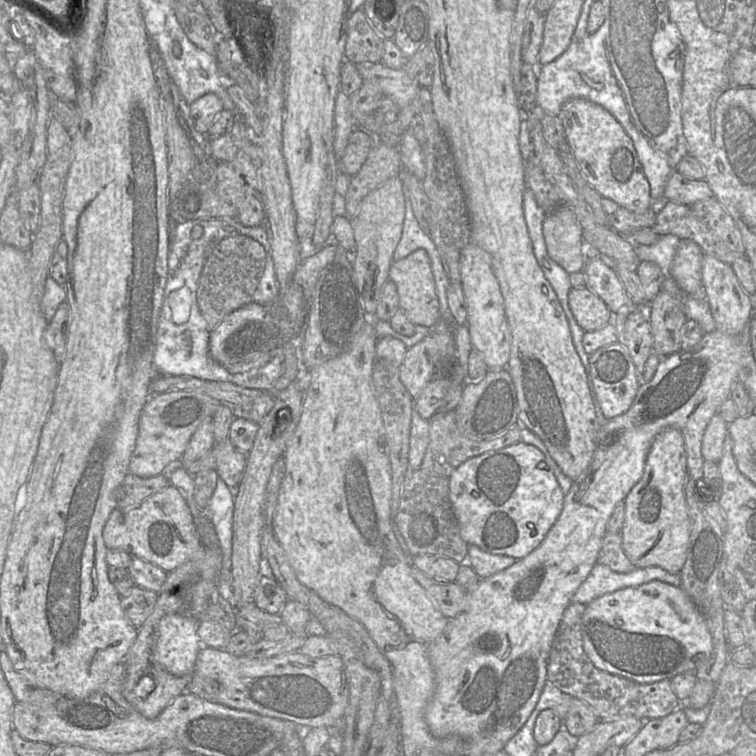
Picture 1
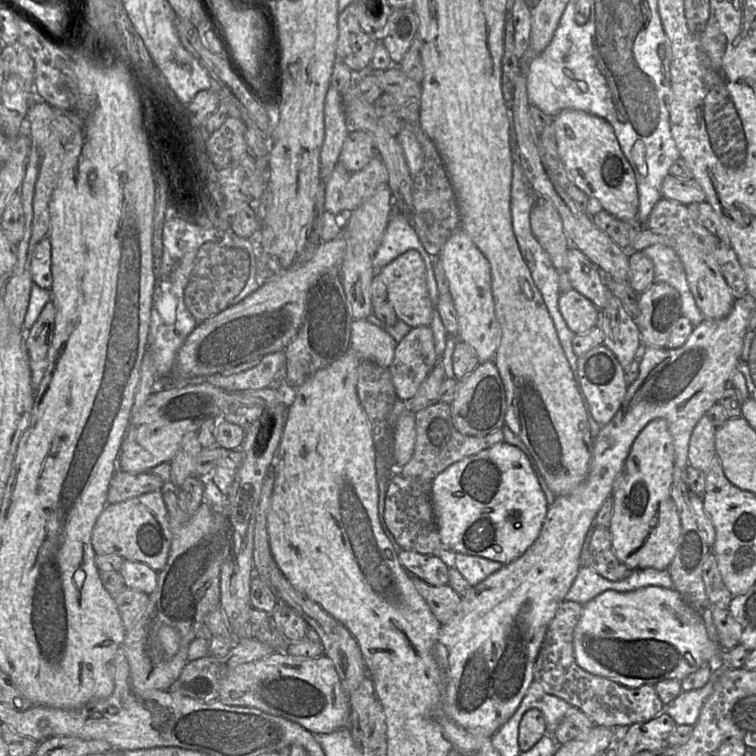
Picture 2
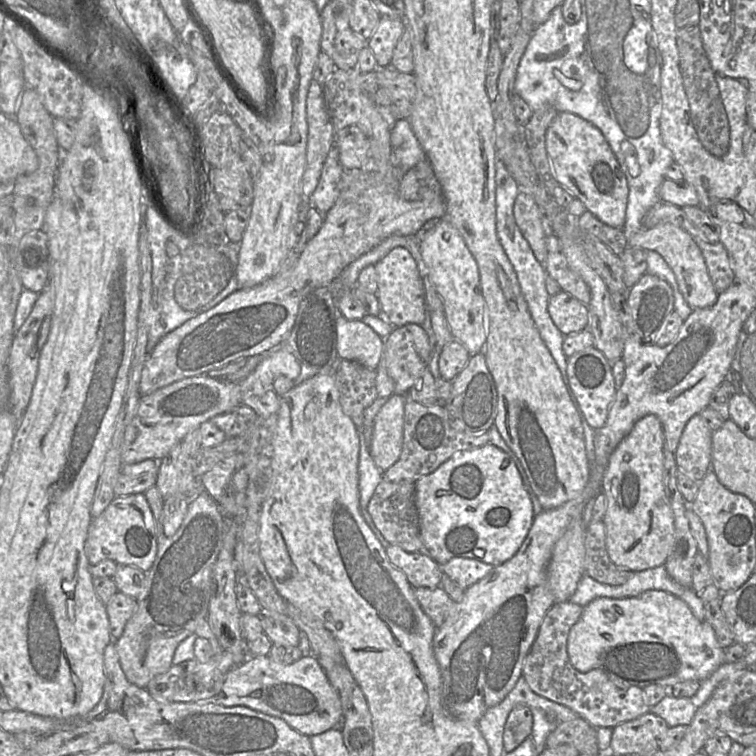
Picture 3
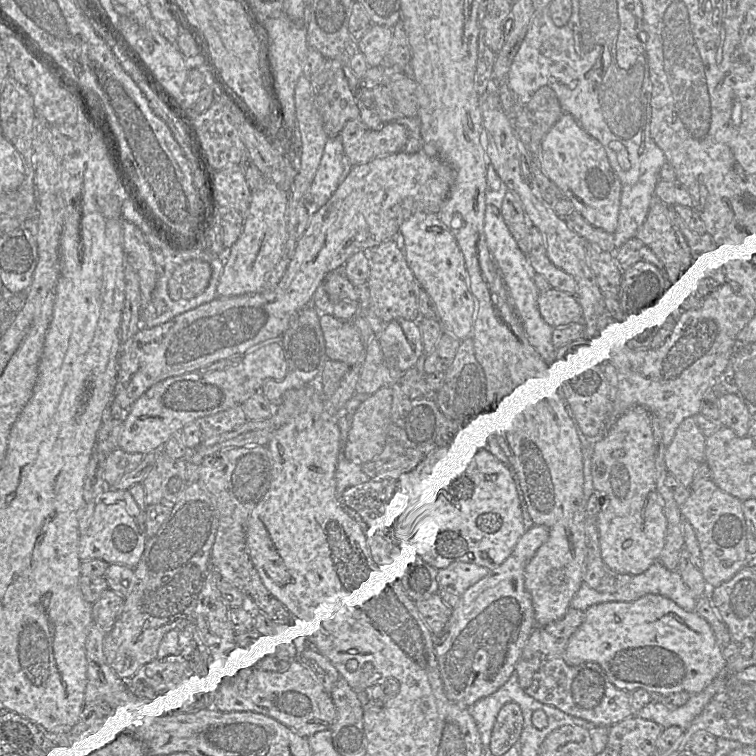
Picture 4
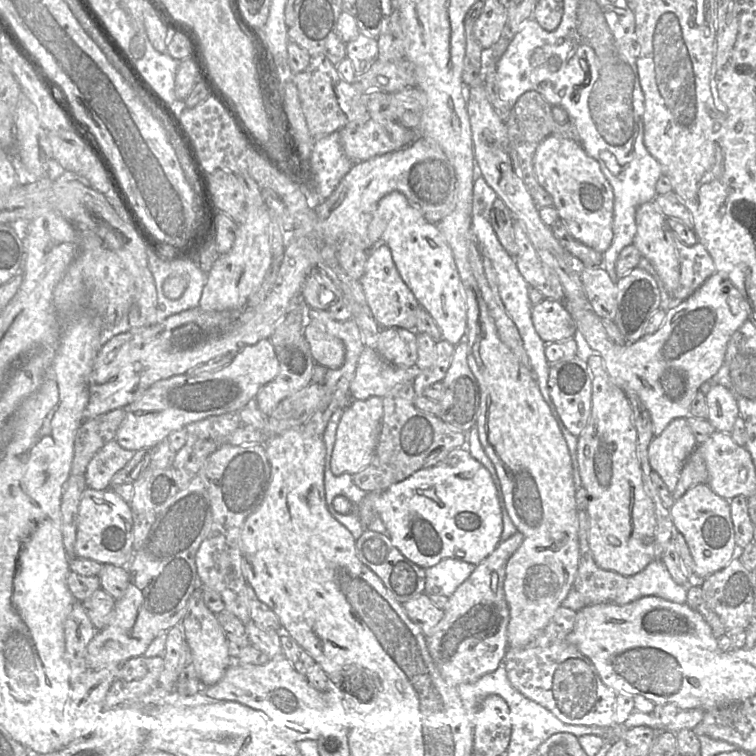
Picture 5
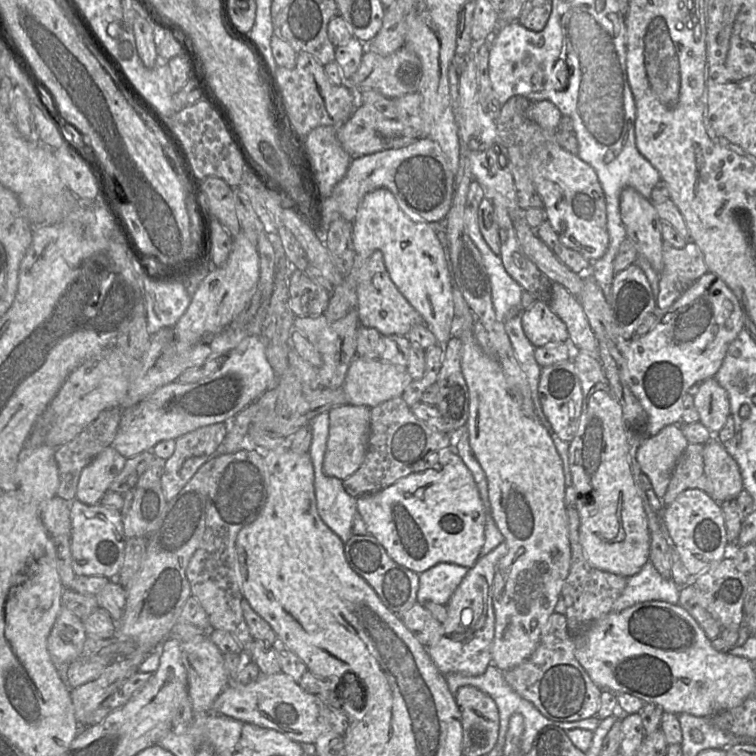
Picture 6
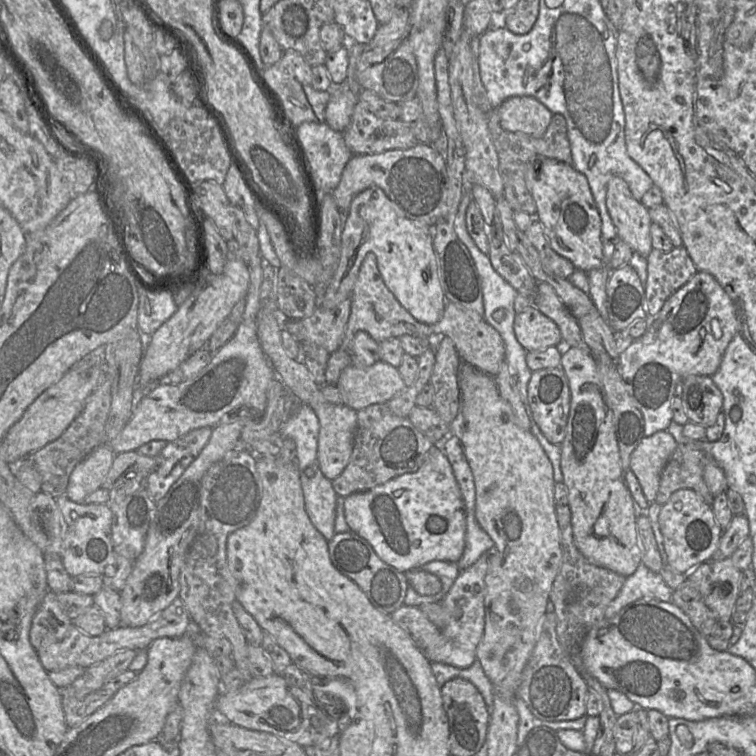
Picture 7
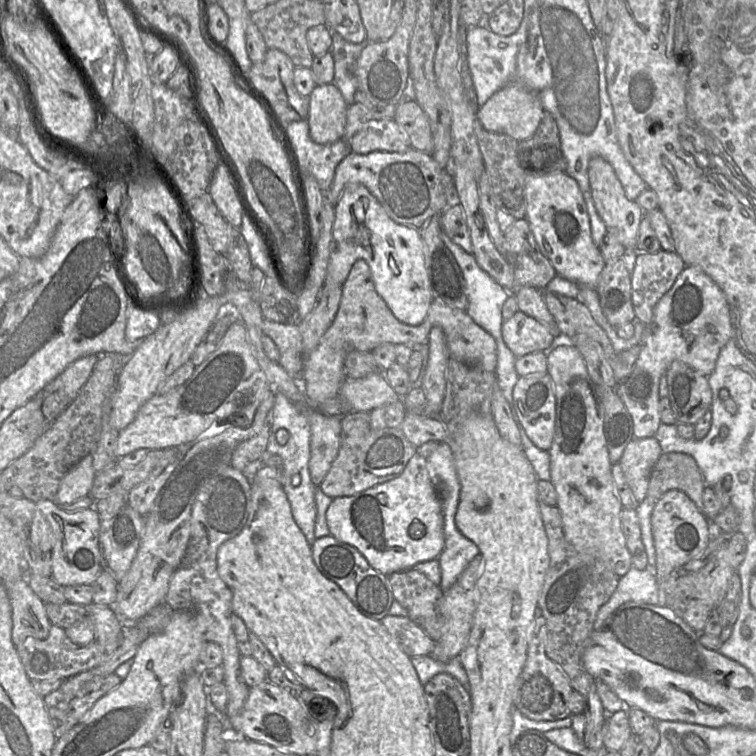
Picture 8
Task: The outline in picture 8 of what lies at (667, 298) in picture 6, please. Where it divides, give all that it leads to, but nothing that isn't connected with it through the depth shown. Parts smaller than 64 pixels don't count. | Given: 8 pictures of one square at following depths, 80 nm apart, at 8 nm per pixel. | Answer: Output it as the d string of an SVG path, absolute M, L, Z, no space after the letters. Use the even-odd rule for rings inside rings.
M675 251L638 253L631 272L632 302L638 321L644 325L652 321L656 304L686 266Z

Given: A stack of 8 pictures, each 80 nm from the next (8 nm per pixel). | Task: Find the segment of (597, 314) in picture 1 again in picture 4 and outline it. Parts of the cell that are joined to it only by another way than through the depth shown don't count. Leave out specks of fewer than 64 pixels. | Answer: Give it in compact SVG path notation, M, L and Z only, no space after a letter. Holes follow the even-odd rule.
M556 290L540 295L539 311L553 330L584 324L583 309L576 297Z

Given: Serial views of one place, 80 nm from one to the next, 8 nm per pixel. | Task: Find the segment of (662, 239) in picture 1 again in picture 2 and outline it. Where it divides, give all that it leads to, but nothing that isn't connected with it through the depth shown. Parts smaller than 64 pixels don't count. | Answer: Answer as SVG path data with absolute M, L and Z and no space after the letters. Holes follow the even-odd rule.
M655 244L641 250L653 263L655 280L685 292L688 287L684 267L675 251L666 245Z

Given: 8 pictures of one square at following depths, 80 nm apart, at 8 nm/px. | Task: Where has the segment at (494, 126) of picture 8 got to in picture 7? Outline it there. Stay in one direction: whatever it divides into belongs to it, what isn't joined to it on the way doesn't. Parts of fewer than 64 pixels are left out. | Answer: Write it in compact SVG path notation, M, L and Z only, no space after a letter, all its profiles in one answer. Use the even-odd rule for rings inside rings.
M529 96L508 98L497 111L504 130L536 138L543 136L553 115L540 101Z

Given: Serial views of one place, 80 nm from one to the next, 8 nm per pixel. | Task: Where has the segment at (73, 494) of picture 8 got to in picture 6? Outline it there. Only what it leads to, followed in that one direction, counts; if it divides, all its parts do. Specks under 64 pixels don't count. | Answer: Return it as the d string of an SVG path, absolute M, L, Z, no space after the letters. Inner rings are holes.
M111 446L102 450L82 470L75 499L87 505L100 505L100 500L124 468L126 460Z

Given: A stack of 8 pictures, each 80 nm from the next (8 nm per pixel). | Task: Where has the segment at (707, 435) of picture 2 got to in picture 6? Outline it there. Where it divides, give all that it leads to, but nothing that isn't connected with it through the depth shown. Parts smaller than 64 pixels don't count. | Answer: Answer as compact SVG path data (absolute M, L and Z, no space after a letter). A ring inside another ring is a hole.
M679 424L664 427L658 434L649 436L638 448L636 460L641 471L649 478L656 496L663 498L674 467L689 441Z

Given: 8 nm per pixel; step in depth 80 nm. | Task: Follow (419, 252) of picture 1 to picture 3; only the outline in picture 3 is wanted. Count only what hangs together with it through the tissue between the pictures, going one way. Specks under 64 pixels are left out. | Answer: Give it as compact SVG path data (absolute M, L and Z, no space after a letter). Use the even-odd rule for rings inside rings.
M404 247L391 250L375 266L377 274L377 292L382 313L394 327L406 324L423 324L427 316L425 290L418 264L411 253Z

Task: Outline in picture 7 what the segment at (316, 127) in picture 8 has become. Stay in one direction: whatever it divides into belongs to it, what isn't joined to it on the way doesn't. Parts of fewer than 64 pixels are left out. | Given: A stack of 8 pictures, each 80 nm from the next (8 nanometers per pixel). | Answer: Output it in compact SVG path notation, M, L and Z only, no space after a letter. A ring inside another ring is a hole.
M345 81L332 83L327 91L330 97L325 109L324 123L332 130L343 134L359 101L358 96L351 91Z

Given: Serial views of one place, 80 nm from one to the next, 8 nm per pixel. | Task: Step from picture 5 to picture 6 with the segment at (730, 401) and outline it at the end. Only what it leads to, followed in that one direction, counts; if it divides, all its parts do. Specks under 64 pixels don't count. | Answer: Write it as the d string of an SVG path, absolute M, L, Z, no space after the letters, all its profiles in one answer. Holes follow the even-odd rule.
M715 378L707 379L693 390L694 406L699 413L699 422L713 434L718 433L730 415L727 391Z

